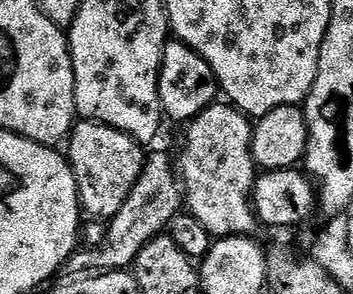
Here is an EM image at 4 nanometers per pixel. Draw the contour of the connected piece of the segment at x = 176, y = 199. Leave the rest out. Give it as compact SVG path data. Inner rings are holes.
M164 154L147 155L141 176L133 186L122 208L118 209L107 223L108 239L104 242L104 250L77 249L68 259L66 270L72 276L88 276L93 272L124 272L135 267L136 257L154 239L161 237L171 227L177 214L186 206L186 195L181 175L177 167Z

